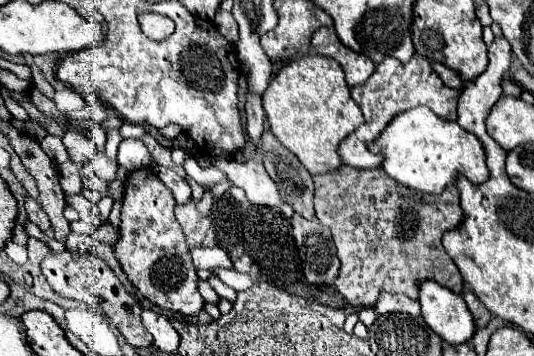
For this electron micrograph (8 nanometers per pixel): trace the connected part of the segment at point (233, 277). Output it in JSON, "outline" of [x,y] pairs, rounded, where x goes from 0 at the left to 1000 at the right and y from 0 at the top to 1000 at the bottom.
{"outline":[[[478,736],[470,747],[466,767],[444,764],[436,753],[399,753],[399,764],[406,770],[410,787],[418,787],[425,803],[433,803],[436,815],[451,820],[451,815],[463,815],[479,784],[479,747]]]}

